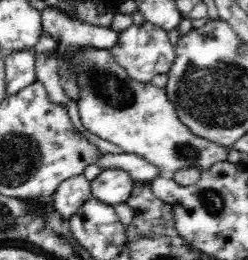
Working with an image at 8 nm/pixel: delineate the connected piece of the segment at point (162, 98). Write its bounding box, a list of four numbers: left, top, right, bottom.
[60,44,229,175]

